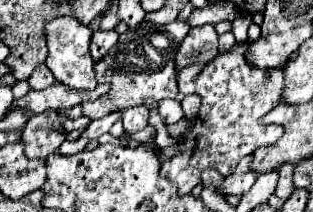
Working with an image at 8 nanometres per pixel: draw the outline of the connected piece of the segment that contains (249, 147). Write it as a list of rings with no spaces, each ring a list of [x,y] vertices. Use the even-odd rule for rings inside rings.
[[[249,40],[237,42],[231,50],[213,58],[195,78],[195,94],[201,96],[203,104],[189,134],[177,142],[177,154],[167,156],[155,146],[155,154],[161,160],[161,176],[169,178],[181,196],[191,194],[201,182],[201,172],[205,168],[215,168],[223,176],[229,176],[235,172],[235,166],[243,156],[253,154],[259,146],[277,142],[285,130],[277,124],[261,124],[261,118],[281,102],[281,90],[285,84],[283,68],[261,70],[251,66],[245,58],[249,46]]]

